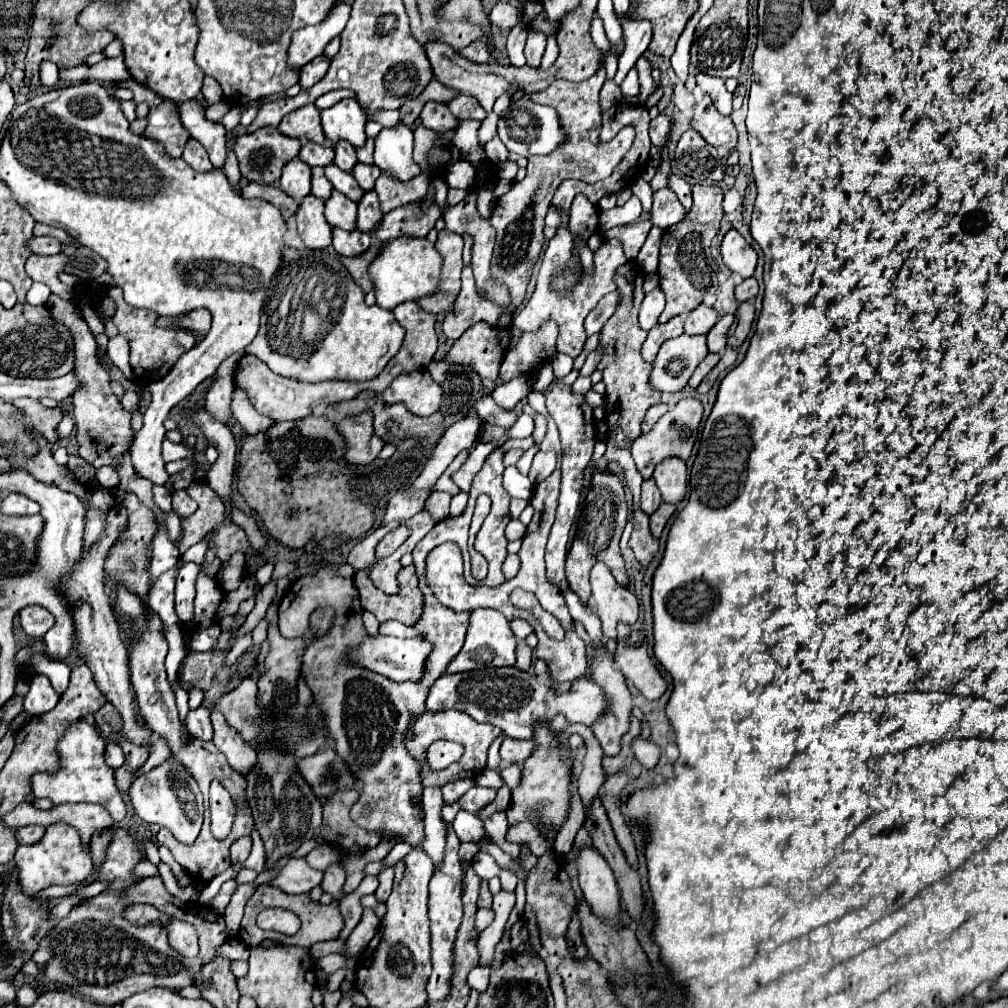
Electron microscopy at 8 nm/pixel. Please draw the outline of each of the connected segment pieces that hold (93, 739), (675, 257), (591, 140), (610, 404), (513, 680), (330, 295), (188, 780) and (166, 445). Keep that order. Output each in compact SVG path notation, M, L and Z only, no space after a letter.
M84 719L76 721L62 741L58 743L58 755L60 755L60 771L56 775L48 773L36 773L32 779L34 785L34 795L36 797L48 797L56 805L60 803L100 803L104 805L110 813L114 823L120 823L126 817L126 803L122 793L116 787L116 769L106 765L104 761L104 747L106 741L100 737L96 727L88 725Z
M694 185L694 203L692 209L686 211L686 217L668 227L664 231L662 247L660 247L660 289L666 295L666 309L660 315L660 323L666 323L668 319L690 313L694 307L698 307L708 291L718 289L718 265L714 257L708 257L712 237L716 235L720 221L724 217L722 211L722 189L718 185Z
M600 67L596 75L582 83L570 83L566 79L554 81L546 91L532 93L530 99L534 103L542 103L548 107L554 107L560 125L564 131L564 141L550 153L550 155L532 155L528 157L528 171L522 181L512 181L512 187L508 193L496 199L490 223L496 229L496 247L492 257L492 277L498 277L498 281L504 281L510 287L512 293L512 309L510 313L522 303L526 295L526 287L532 275L532 267L538 259L538 253L544 243L544 217L552 203L552 195L556 191L556 185L560 181L572 177L586 183L596 183L600 179L606 179L612 175L616 165L624 159L624 155L630 151L634 141L634 127L629 125L622 128L618 135L608 143L598 143L599 130L602 124L602 116L599 105L599 93L602 83L606 79L606 69Z
M634 267L630 273L632 281L624 275L624 269L618 269L614 275L614 283L618 287L620 293L620 301L618 307L614 311L614 315L606 321L606 325L600 331L600 343L598 343L598 351L600 351L600 361L598 361L598 371L602 371L602 381L606 383L606 415L604 421L610 427L616 427L626 433L630 439L640 437L640 423L644 419L644 413L648 407L660 403L660 391L652 389L648 385L648 373L650 373L650 363L646 363L640 355L640 347L646 339L646 331L640 329L638 325L638 309L640 303L644 299L644 291L642 291L642 281L644 281L644 273L642 269Z
M490 667L490 669L476 669L468 673L456 673L456 675L440 675L438 681L432 685L428 693L428 711L446 711L446 709L458 709L468 713L478 723L492 723L502 729L506 737L512 739L532 739L534 725L550 725L556 715L564 715L570 723L584 723L592 725L606 709L606 697L600 687L596 687L590 679L578 679L572 683L568 693L556 693L552 685L542 683L536 675L530 671L520 671L518 667Z
M330 247L326 249L286 249L284 251L284 265L278 269L276 277L272 279L272 289L264 301L262 307L262 321L260 321L260 331L254 337L254 341L248 345L246 353L256 355L260 361L264 361L274 373L280 373L284 377L292 377L296 381L306 381L306 383L320 383L320 381L370 381L372 377L378 377L378 373L388 365L388 361L398 353L402 341L404 341L404 327L396 321L394 313L388 309L382 309L378 305L368 307L364 303L364 293L362 289L352 281L352 277L348 277L348 271L344 269L344 265L340 265L340 255Z
M172 759L154 767L152 771L136 777L128 787L128 799L136 811L136 815L146 823L158 823L160 827L168 827L176 839L182 843L192 843L202 827L202 793L200 787L182 763L174 763Z
M164 439L164 443L162 443L162 457L164 457L166 463L176 461L176 459L182 459L182 457L188 457L188 455L194 455L194 453L198 453L198 451L200 451L200 447L188 449L188 447L184 447L182 443L172 443L172 441L168 441L168 439Z

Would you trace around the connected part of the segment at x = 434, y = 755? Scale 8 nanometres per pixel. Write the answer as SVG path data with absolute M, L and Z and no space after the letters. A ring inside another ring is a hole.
M434 741L428 747L430 771L446 769L448 765L452 765L454 761L460 759L460 753L462 753L462 745L456 745L452 741Z

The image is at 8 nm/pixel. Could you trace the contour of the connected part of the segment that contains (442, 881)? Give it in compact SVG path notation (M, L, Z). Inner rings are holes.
M446 823L446 847L444 847L444 859L440 867L434 871L430 879L430 901L428 901L428 917L430 917L430 933L432 933L432 975L426 983L426 995L428 1001L438 1001L448 995L448 981L452 977L452 945L456 939L456 929L462 921L462 867L458 859L460 839L456 837L450 823Z

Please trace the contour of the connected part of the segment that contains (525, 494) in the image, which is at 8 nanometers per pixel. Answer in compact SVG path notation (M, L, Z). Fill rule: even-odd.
M506 467L504 471L504 489L510 493L510 497L520 497L530 501L534 493L534 485L528 477L524 477L516 467Z

